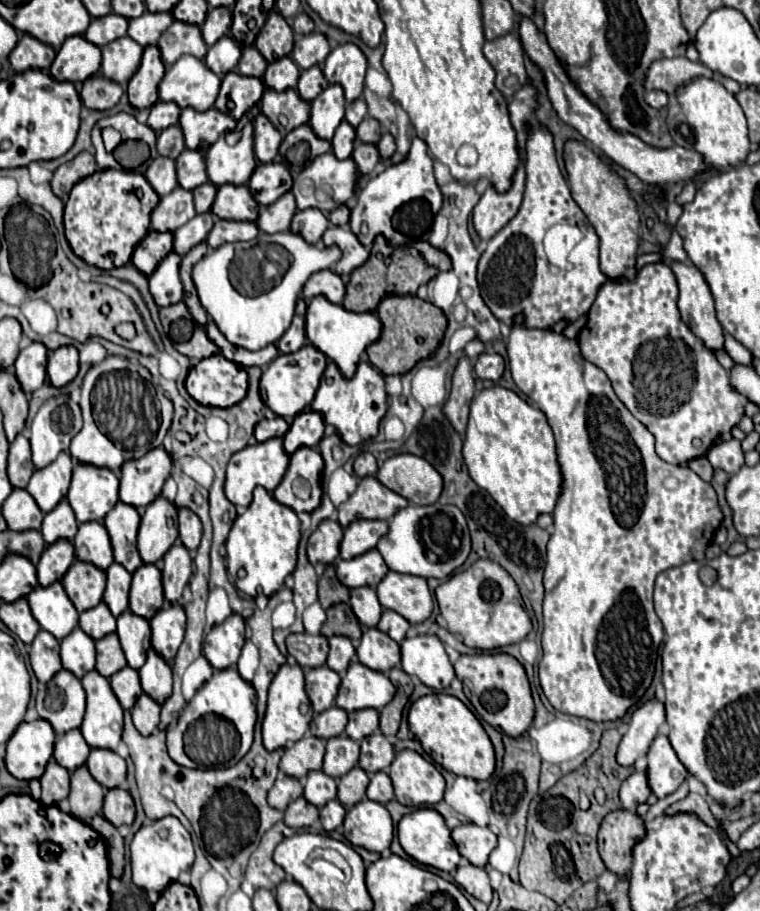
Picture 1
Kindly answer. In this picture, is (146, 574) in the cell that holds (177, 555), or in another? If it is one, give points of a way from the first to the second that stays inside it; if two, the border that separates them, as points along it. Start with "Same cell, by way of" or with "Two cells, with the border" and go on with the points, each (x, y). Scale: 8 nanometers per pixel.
Two cells, with the border (160, 567), (162, 572), (162, 586), (164, 591), (164, 598), (166, 599), (167, 603)

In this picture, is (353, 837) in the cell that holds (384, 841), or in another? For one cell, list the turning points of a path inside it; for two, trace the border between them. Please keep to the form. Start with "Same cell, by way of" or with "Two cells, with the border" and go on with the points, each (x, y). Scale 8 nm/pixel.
Same cell, by way of (369, 839)

